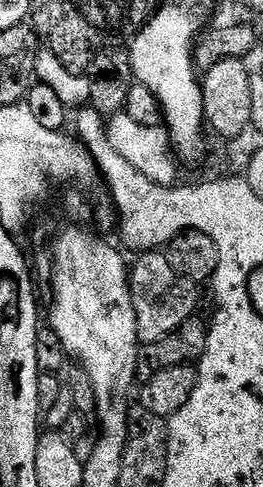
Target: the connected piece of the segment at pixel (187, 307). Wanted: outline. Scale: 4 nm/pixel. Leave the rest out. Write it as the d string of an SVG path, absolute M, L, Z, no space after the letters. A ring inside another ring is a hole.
M163 250L145 251L139 256L140 259L134 263L133 282L134 294L137 300L137 314L140 316L140 329L145 336L163 337L174 333L189 319L197 314L196 306L200 303L200 291L197 280L188 278L187 274L171 258L164 256Z

